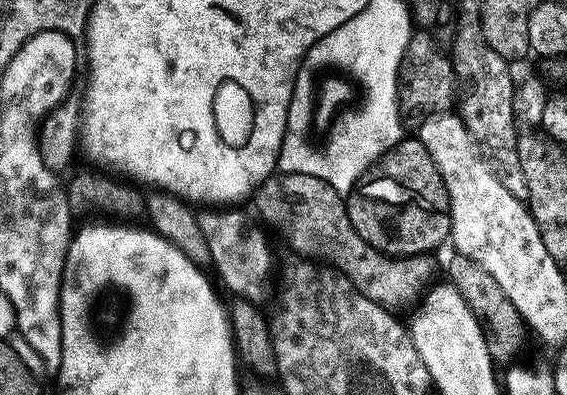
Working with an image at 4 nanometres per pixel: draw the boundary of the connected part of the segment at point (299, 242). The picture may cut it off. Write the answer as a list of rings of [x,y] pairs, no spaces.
[[[295,172],[271,174],[253,191],[252,200],[253,198],[254,206],[264,221],[274,226],[286,227],[286,236],[291,246],[298,253],[314,258],[324,258],[337,269],[335,271],[339,275],[347,278],[362,295],[385,308],[397,308],[396,306],[412,299],[418,290],[423,291],[425,289],[424,284],[431,278],[437,266],[439,269],[440,264],[437,264],[436,256],[431,253],[391,257],[372,248],[372,246],[368,246],[352,228],[345,201],[328,183],[316,178],[315,175],[296,174]]]

